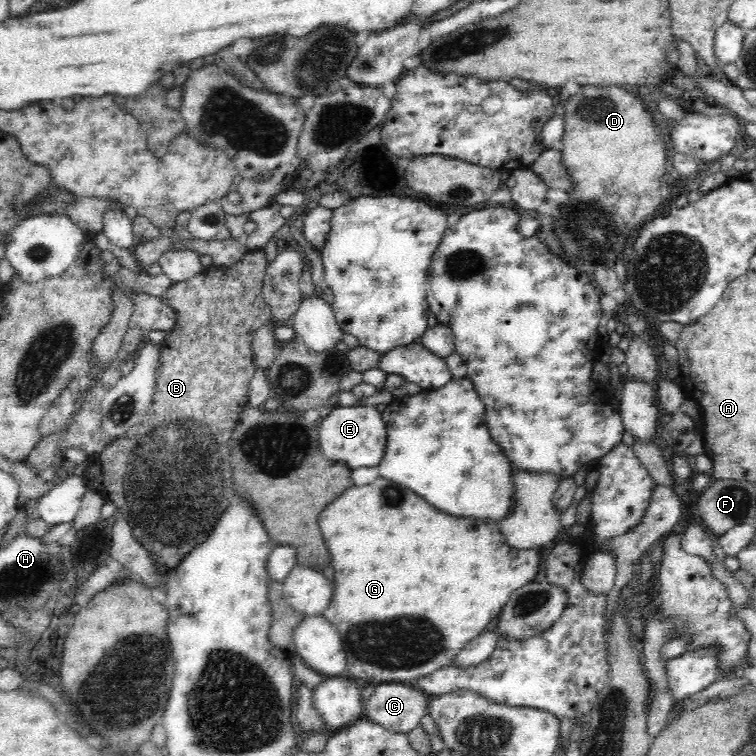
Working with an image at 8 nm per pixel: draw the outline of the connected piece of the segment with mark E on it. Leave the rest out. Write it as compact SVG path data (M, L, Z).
M337 405L320 421L318 440L320 450L328 460L346 462L350 468L372 468L384 456L386 442L386 423L375 406L343 406Z

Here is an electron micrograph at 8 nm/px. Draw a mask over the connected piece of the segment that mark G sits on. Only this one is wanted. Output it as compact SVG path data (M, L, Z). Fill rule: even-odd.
M378 477L376 482L370 486L364 485L360 488L348 488L340 498L336 498L320 516L320 528L324 534L324 540L332 552L334 558L334 570L336 570L336 584L334 584L334 598L331 597L330 607L323 613L325 618L338 629L341 637L341 647L345 652L346 670L348 674L360 680L366 680L366 684L378 686L382 683L398 683L402 680L420 679L426 675L432 674L439 668L446 667L456 658L457 652L464 647L464 644L476 638L486 624L492 619L496 619L502 606L506 604L506 599L514 590L521 588L524 584L533 582L540 571L540 562L542 561L540 549L532 551L516 551L508 545L504 536L500 532L498 522L488 522L486 520L466 520L458 516L442 516L442 512L434 512L422 496L414 496L415 492L410 488L396 484L392 480Z

